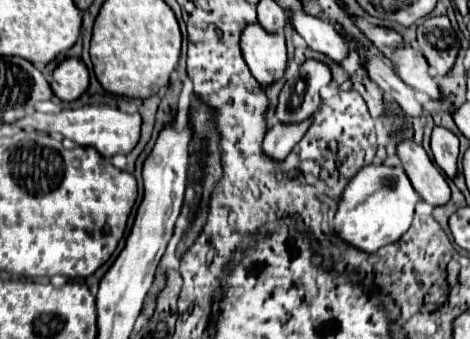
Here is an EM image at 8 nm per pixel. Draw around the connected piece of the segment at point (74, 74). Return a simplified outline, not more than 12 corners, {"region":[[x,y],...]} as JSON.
{"region":[[69,57],[55,67],[51,89],[77,101],[89,87],[89,69]]}

